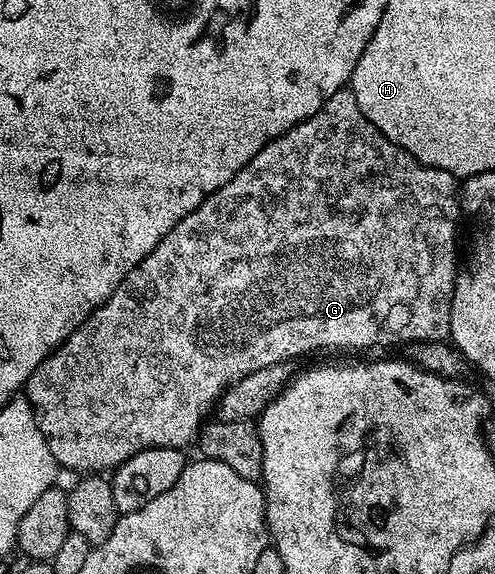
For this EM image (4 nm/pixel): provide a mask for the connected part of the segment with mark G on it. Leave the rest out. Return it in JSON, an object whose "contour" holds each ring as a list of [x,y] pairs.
{"contour":[[[350,89],[333,93],[333,97],[329,97],[329,101],[325,101],[322,111],[318,111],[313,117],[301,121],[284,135],[277,136],[272,143],[266,143],[263,150],[258,151],[224,187],[217,189],[203,204],[197,209],[193,209],[193,213],[189,217],[177,221],[177,225],[173,225],[173,229],[169,229],[169,233],[153,249],[153,253],[149,253],[145,257],[145,261],[141,261],[131,270],[129,277],[125,277],[125,281],[121,281],[121,285],[117,285],[115,292],[56,351],[52,351],[50,357],[41,361],[41,365],[37,365],[37,369],[31,374],[27,382],[25,397],[31,402],[32,409],[35,410],[35,419],[38,421],[41,433],[49,445],[49,453],[53,453],[55,462],[59,464],[60,468],[67,470],[68,467],[71,471],[79,471],[77,473],[107,473],[120,467],[129,457],[133,457],[145,449],[153,449],[154,447],[187,449],[190,443],[192,446],[198,440],[199,432],[204,426],[205,420],[212,414],[215,404],[223,396],[223,390],[230,383],[241,381],[241,377],[249,377],[249,373],[254,373],[256,369],[265,369],[265,365],[295,361],[298,355],[307,355],[314,347],[395,347],[398,343],[410,345],[422,342],[444,342],[451,333],[449,313],[453,301],[455,276],[461,263],[460,256],[459,259],[455,256],[455,238],[459,235],[459,215],[461,216],[461,187],[456,176],[451,175],[445,169],[426,167],[423,163],[418,163],[405,149],[401,149],[396,143],[389,141],[389,137],[382,135],[367,120],[365,113],[361,113],[361,105],[357,105],[357,97],[353,97]]]}

